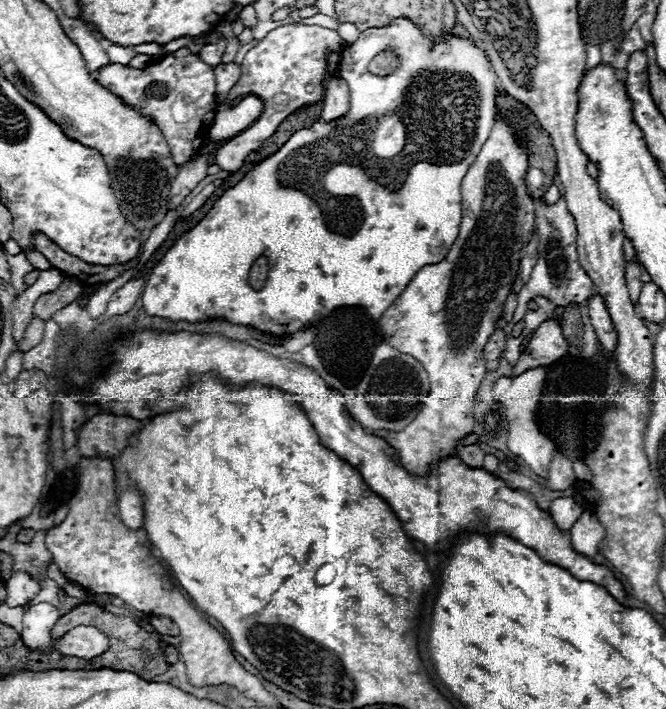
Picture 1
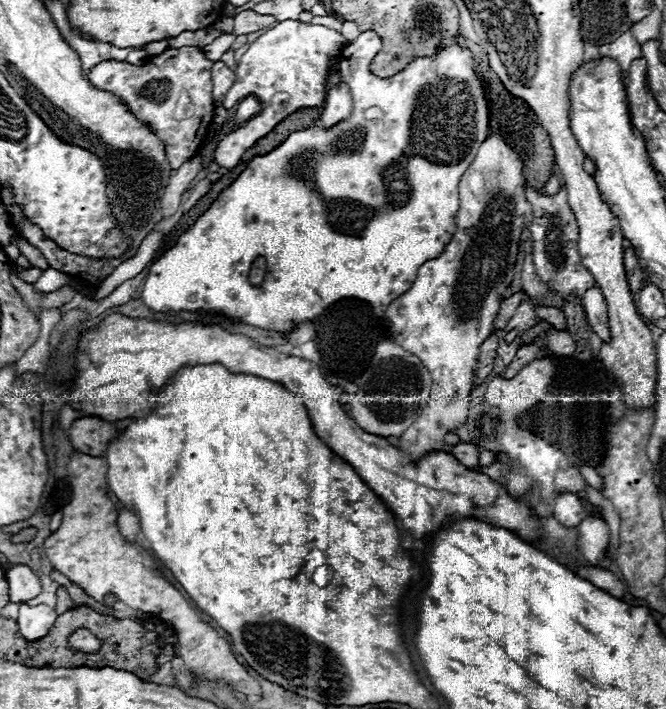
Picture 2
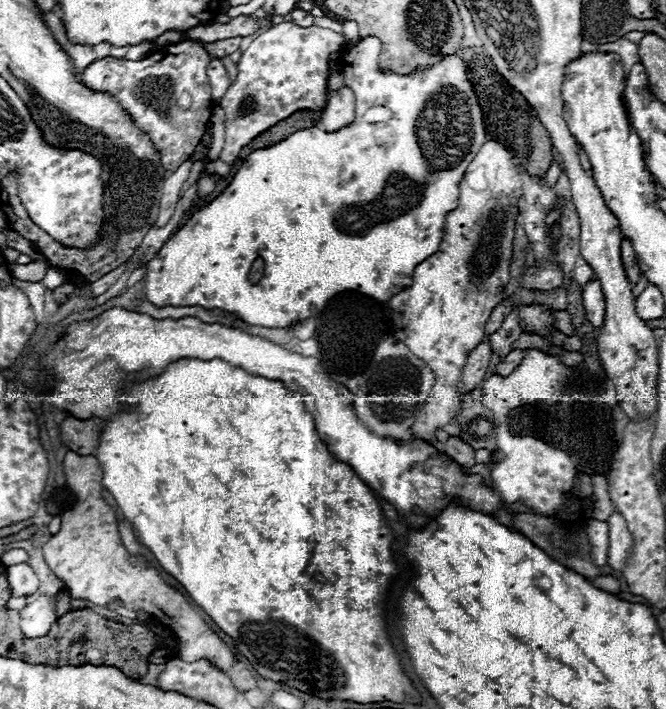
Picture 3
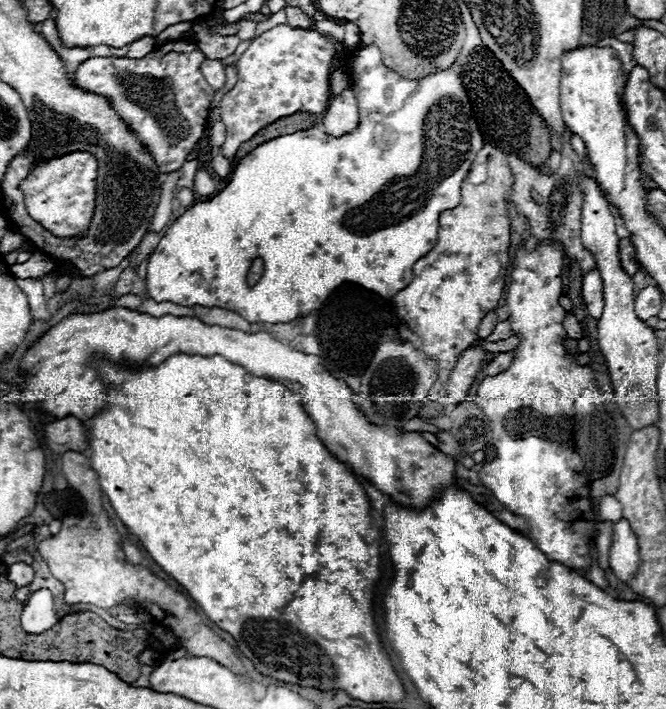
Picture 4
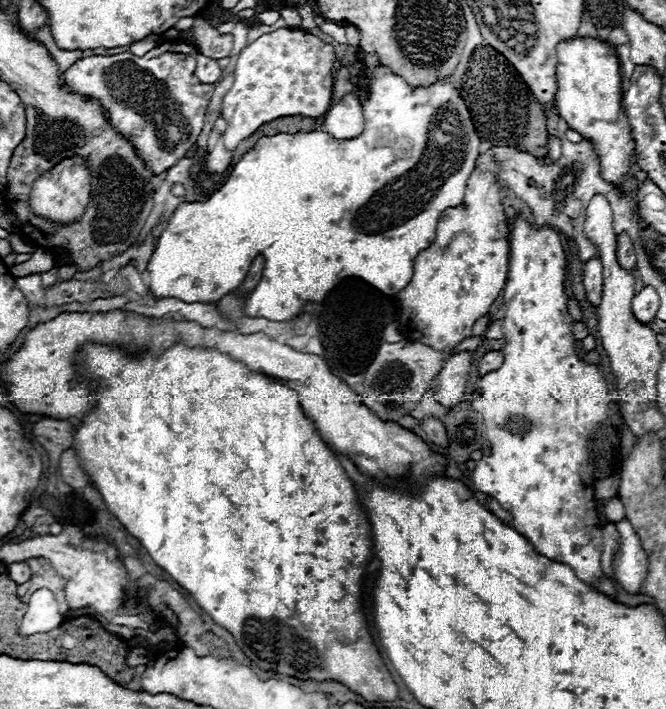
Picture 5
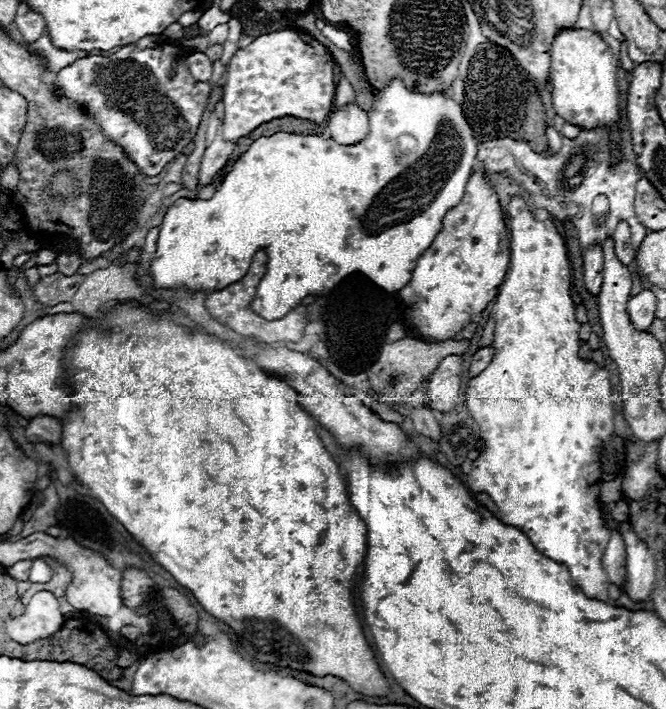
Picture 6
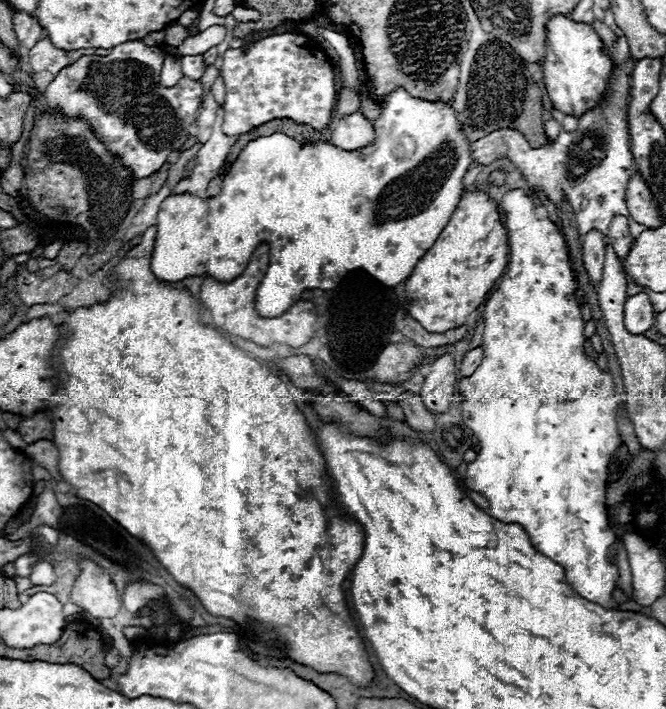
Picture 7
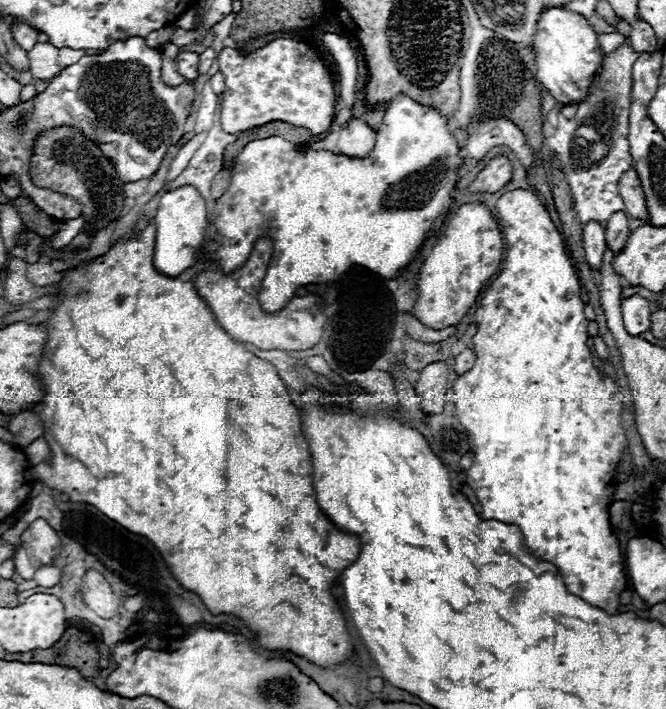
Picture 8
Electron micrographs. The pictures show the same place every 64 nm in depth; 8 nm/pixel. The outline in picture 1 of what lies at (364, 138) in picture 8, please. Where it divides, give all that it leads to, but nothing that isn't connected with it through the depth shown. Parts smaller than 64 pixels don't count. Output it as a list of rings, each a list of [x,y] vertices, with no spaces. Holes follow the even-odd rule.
[[[330,78],[324,86],[324,106],[322,106],[322,120],[332,122],[342,118],[350,110],[350,92],[348,84],[342,78]]]

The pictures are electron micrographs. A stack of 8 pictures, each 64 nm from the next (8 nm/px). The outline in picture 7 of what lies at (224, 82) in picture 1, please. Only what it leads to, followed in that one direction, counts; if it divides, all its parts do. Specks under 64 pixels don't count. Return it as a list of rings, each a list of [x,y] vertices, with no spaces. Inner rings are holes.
[[[198,54],[198,56],[182,56],[180,64],[182,64],[182,74],[188,76],[188,78],[192,78],[192,80],[200,80],[200,76],[206,70],[202,54]]]

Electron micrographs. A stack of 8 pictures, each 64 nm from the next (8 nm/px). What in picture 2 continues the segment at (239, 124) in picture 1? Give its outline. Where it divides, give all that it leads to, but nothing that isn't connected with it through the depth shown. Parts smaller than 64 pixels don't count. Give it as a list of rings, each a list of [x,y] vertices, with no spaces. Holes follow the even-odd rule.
[[[244,98],[238,108],[236,108],[236,114],[232,116],[232,120],[228,120],[228,124],[236,126],[238,122],[246,122],[246,118],[250,118],[250,114],[258,114],[260,110],[260,102],[256,98]]]

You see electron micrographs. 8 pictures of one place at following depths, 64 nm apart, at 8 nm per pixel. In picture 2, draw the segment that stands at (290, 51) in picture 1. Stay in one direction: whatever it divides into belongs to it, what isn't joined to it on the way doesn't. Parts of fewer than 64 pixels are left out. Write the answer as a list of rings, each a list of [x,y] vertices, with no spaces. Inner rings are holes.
[[[284,20],[278,26],[266,30],[240,58],[236,68],[236,80],[228,90],[222,104],[231,109],[245,96],[254,96],[262,110],[248,122],[232,128],[224,134],[214,154],[216,164],[224,168],[234,168],[242,154],[254,146],[258,138],[264,138],[282,118],[290,116],[300,108],[320,108],[326,100],[326,78],[328,78],[328,54],[340,52],[346,46],[346,40],[340,32],[326,26],[300,24],[298,20]]]

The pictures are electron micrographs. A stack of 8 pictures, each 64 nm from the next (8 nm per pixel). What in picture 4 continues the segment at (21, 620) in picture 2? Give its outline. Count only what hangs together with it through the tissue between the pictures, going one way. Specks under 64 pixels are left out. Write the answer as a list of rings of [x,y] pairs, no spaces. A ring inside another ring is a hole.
[[[42,588],[42,590],[34,592],[30,596],[28,604],[24,606],[22,616],[20,616],[20,626],[28,634],[40,634],[44,630],[50,630],[58,620],[60,618],[56,614],[52,592]]]

